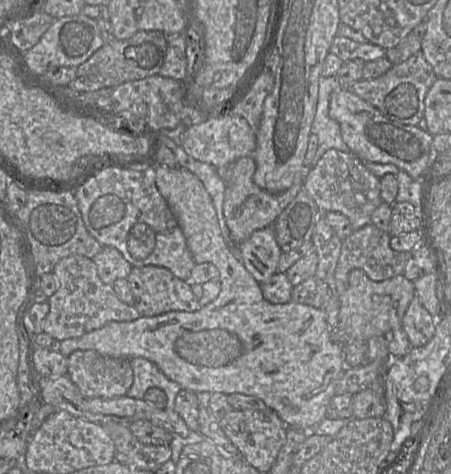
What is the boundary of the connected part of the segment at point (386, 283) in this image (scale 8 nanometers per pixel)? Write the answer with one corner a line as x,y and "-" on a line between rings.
353,269
349,274
348,288
340,296
339,322
337,327
332,329
333,340
344,346
355,340
367,341
373,336
385,336
392,329
402,328
403,317
415,294
414,282
407,279
404,274
376,282
371,280
362,269

